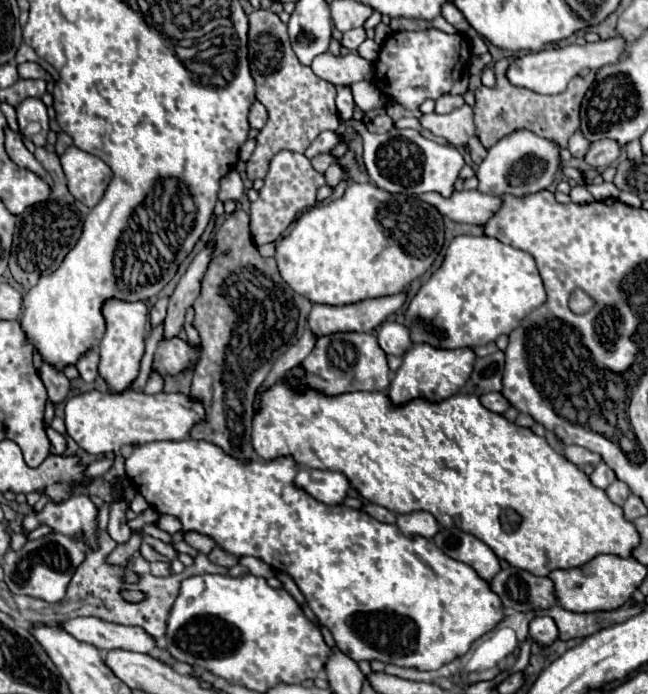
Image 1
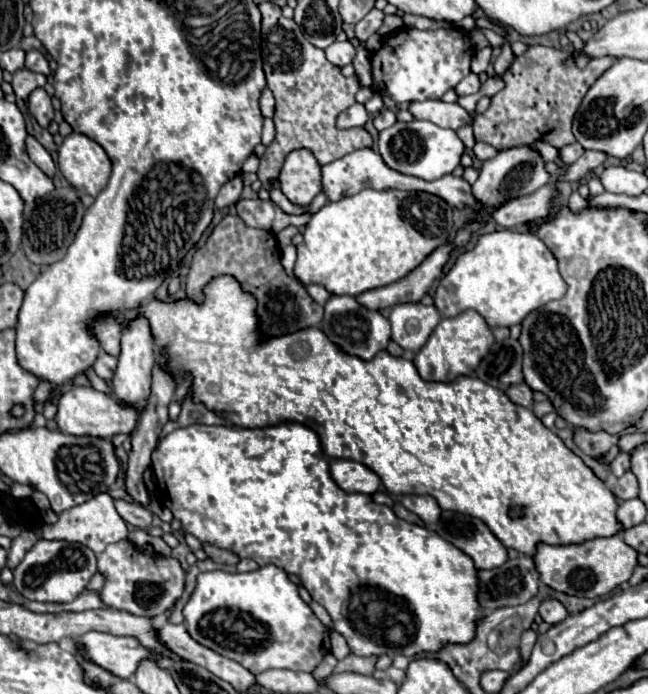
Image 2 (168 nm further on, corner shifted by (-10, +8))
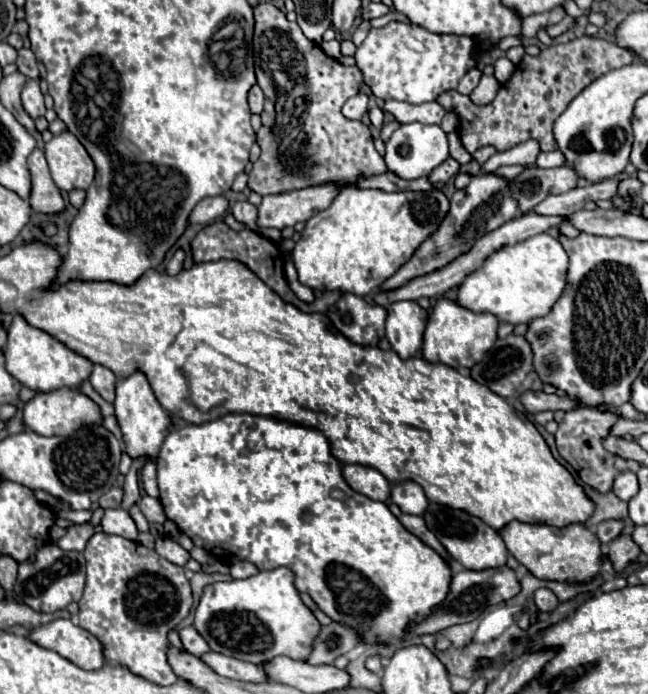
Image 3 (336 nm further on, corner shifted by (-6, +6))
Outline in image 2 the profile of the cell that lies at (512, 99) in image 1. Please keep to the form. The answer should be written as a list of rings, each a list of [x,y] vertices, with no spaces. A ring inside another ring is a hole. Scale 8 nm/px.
[[[530,45],[526,53],[514,57],[510,67],[500,75],[504,79],[504,89],[492,97],[490,107],[476,117],[474,137],[484,141],[494,149],[506,149],[508,145],[522,145],[532,141],[548,141],[554,147],[564,147],[574,143],[572,121],[574,115],[592,87],[592,83],[614,63],[614,57],[590,59],[586,69],[578,69],[576,63],[568,61],[566,51],[552,47]]]

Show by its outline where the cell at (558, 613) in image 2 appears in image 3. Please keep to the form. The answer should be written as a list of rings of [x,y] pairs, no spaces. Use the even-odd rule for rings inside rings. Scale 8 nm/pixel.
[[[538,589],[534,593],[534,601],[540,611],[552,611],[558,605],[558,597],[550,589]]]

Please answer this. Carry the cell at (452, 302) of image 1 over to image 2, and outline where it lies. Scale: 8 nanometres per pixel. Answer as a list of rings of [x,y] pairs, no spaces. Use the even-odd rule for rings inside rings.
[[[502,229],[480,235],[474,249],[464,251],[456,259],[434,293],[434,307],[444,317],[456,317],[466,309],[474,309],[492,329],[512,327],[522,323],[540,305],[560,299],[564,289],[566,285],[558,273],[554,255],[536,235]]]

